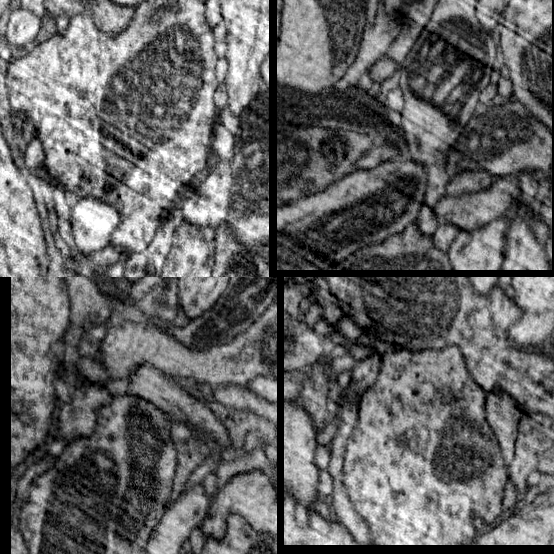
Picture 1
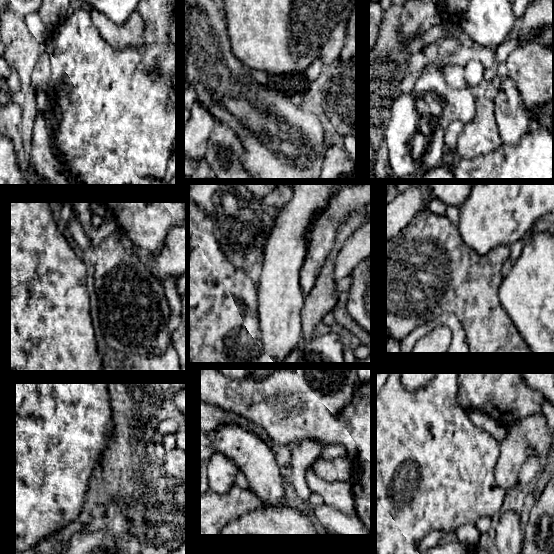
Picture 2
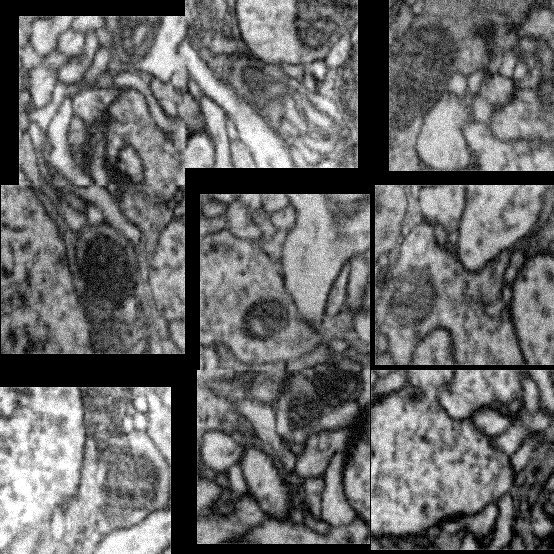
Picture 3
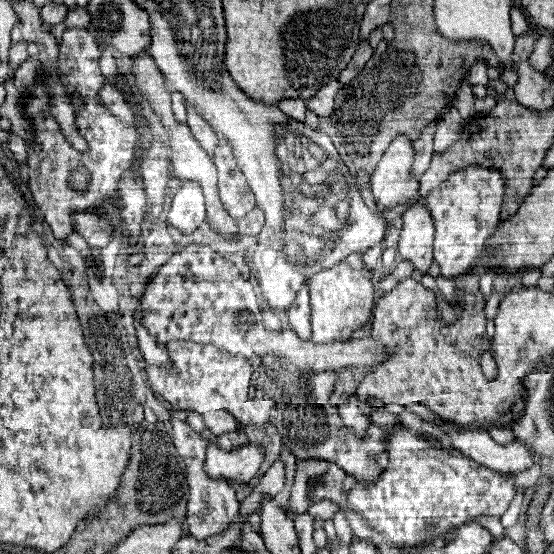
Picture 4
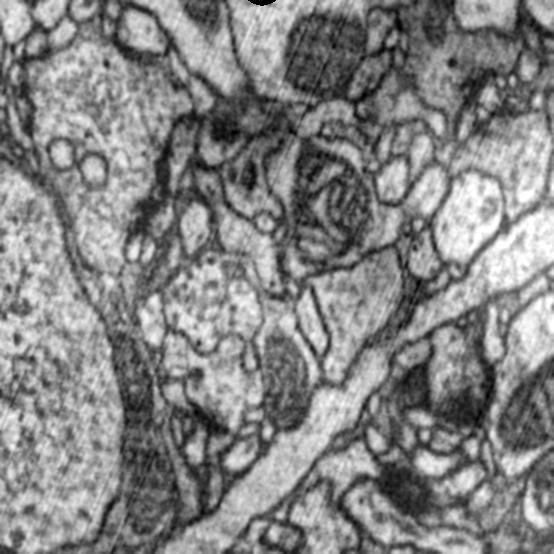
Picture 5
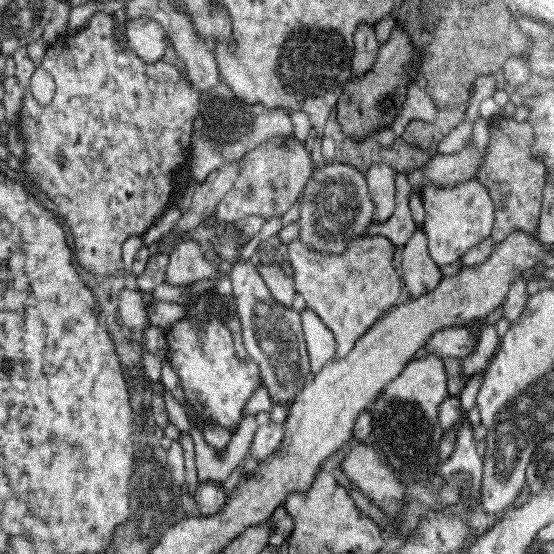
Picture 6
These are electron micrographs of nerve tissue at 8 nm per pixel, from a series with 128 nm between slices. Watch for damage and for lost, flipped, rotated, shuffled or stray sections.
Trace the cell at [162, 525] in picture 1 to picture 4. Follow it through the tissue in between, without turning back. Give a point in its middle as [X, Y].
[238, 467]

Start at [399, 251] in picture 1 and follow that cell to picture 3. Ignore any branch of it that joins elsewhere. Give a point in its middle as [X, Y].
[431, 290]

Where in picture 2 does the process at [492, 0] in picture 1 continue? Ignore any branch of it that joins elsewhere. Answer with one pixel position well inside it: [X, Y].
[489, 21]

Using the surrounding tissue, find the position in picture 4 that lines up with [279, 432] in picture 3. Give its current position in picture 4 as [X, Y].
[280, 454]

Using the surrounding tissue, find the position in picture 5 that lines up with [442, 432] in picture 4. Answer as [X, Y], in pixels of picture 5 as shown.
[427, 434]

